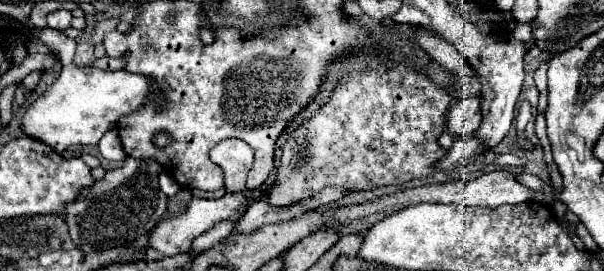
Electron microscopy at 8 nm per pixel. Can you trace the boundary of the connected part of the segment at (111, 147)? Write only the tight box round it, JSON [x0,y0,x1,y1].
[98,129,126,161]

